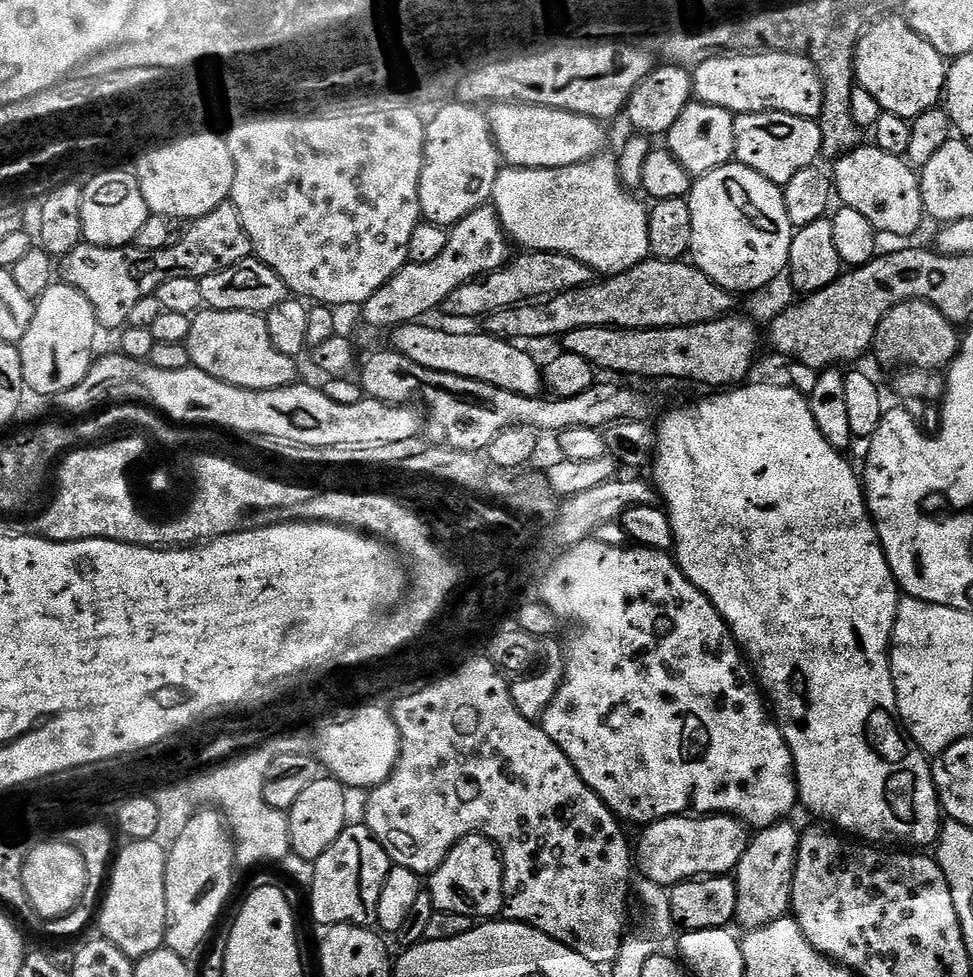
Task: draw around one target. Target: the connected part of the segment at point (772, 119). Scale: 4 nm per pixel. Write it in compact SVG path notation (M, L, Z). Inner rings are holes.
M746 112L736 116L735 159L770 182L788 184L798 170L813 167L821 156L822 130L816 120L785 112Z

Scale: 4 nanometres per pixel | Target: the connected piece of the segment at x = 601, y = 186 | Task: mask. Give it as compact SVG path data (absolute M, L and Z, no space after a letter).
M601 154L565 168L501 167L491 203L505 233L515 243L517 240L521 249L570 254L578 262L586 262L593 273L609 277L638 266L650 256L649 209L632 196L620 181L615 159Z

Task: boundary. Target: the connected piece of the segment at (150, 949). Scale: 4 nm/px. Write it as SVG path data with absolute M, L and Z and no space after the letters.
M153 838L150 840L134 840L125 843L125 848L115 853L114 863L110 868L110 879L106 884L106 891L102 896L102 907L98 912L98 928L100 924L99 935L105 940L109 940L114 946L118 946L118 950L122 950L122 954L132 957L133 961L142 959L146 954L154 954L159 948L165 947L164 935L166 934L166 878L164 877L164 867L168 861L168 853L165 845L159 844L159 839Z

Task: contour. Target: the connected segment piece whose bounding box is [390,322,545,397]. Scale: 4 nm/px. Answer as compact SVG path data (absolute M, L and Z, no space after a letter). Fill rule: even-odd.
M413 322L404 324L400 328L391 329L390 336L394 343L395 351L401 352L406 358L410 358L410 362L418 362L418 366L426 366L430 370L438 370L442 374L458 374L458 378L474 378L474 382L486 382L490 386L498 386L498 390L510 390L510 394L520 394L522 396L537 396L545 391L544 374L542 371L541 361L536 361L530 353L527 352L527 347L521 346L519 343L511 340L502 340L499 336L490 336L487 331L480 330L480 332L443 332L440 328L431 328L428 322Z

